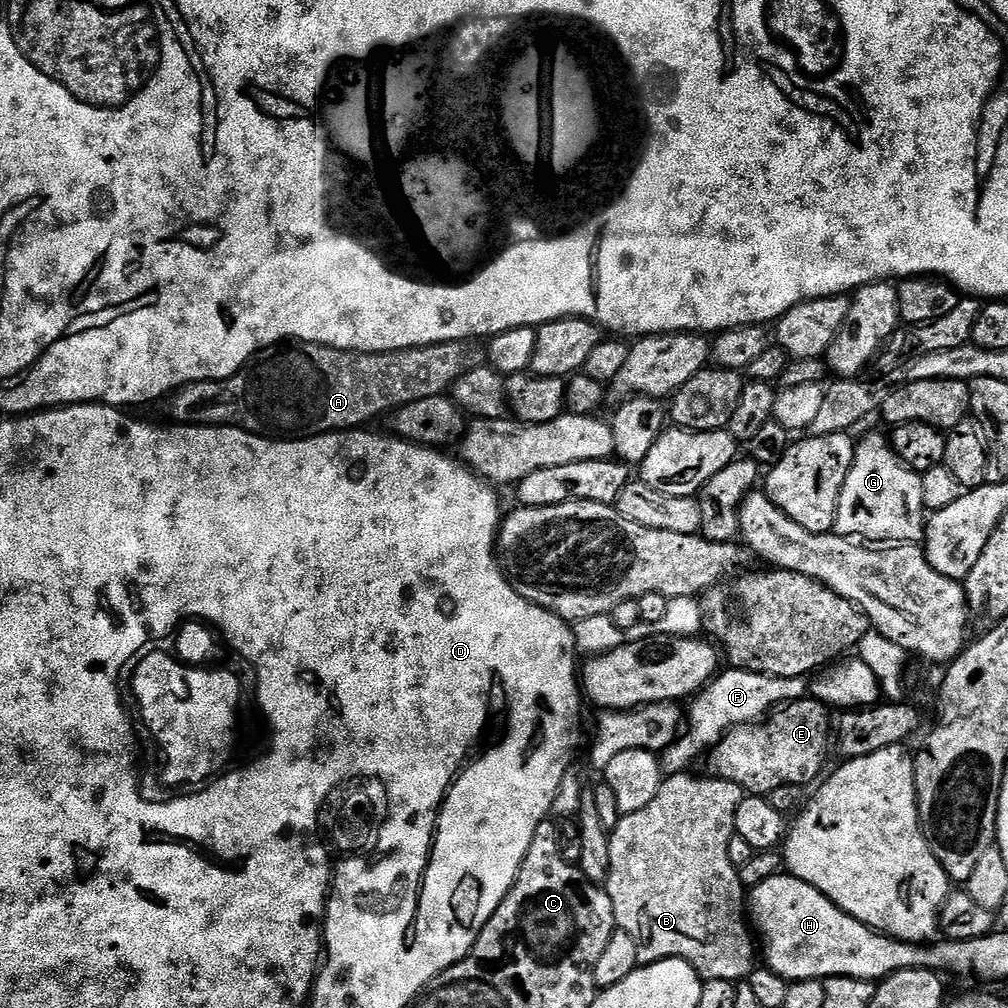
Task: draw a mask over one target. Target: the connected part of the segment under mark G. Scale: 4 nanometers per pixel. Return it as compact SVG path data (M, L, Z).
M872 432L869 436L859 437L856 457L850 466L850 474L842 486L838 502L835 531L841 536L859 538L864 542L920 542L926 527L926 509L922 502L921 473L901 464L900 459L890 447L887 435Z

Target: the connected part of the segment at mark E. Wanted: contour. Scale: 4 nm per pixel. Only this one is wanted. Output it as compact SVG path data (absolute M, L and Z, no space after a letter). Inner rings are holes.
M815 698L792 700L775 710L768 712L761 719L752 723L739 724L729 728L707 753L707 771L717 780L734 782L753 796L769 796L778 786L798 784L807 786L824 768L824 755L830 752L830 712L825 705Z

